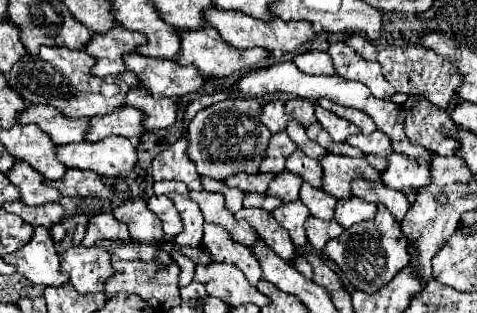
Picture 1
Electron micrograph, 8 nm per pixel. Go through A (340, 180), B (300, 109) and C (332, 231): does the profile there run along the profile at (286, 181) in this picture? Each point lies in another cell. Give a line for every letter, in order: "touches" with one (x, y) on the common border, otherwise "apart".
A: apart
B: apart
C: apart

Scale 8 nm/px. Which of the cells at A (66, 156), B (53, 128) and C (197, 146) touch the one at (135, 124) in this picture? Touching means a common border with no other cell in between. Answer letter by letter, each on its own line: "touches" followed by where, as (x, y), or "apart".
A: touches (107, 137)
B: touches (88, 130)
C: apart

